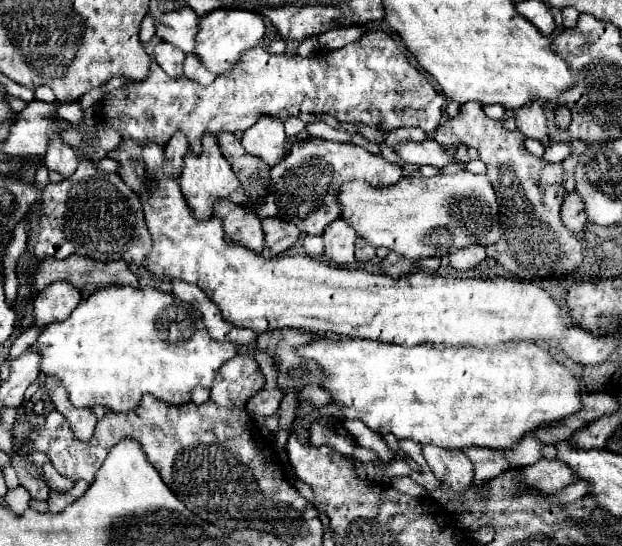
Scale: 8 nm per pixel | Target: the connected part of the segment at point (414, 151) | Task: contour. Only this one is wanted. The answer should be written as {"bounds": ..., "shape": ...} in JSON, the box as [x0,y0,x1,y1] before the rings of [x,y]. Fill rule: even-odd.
{"bounds":[395,139,469,169],"shape":[[[425,139],[421,143],[413,143],[413,141],[405,141],[401,145],[395,147],[395,153],[413,165],[431,165],[437,169],[447,167],[453,161],[461,161],[467,163],[469,161],[469,153],[467,147],[457,145],[457,151],[451,153],[449,149],[445,149],[443,145],[439,145],[435,139]]]}

